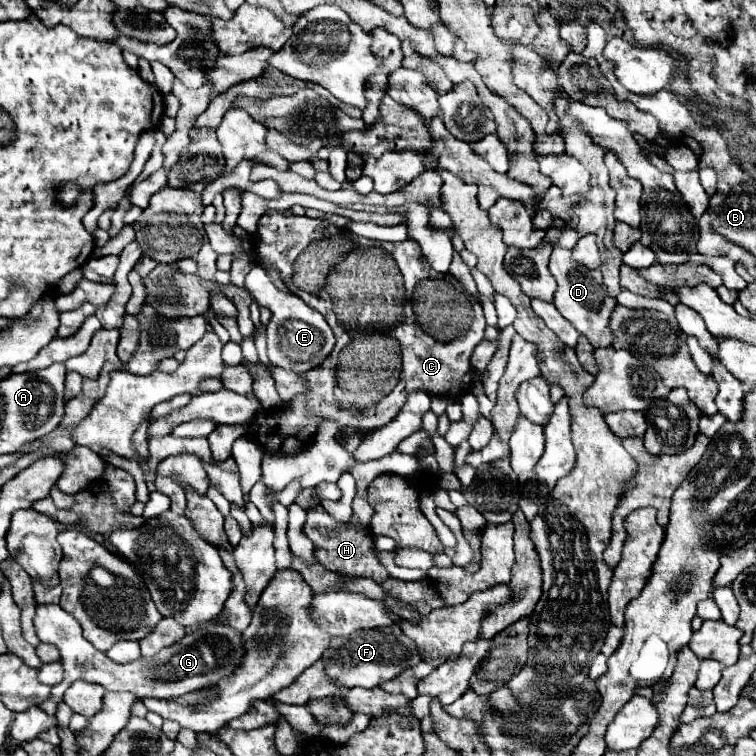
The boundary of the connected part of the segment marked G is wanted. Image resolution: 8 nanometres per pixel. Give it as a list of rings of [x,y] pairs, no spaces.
[[[37,604],[37,616],[35,616],[35,628],[41,642],[55,644],[61,654],[63,662],[63,680],[51,690],[51,696],[39,707],[49,715],[55,715],[57,702],[63,700],[65,690],[75,680],[87,680],[101,684],[105,690],[115,692],[131,692],[137,698],[177,698],[187,692],[217,684],[221,678],[231,676],[231,672],[241,664],[243,658],[243,646],[241,636],[233,632],[225,624],[207,624],[197,632],[185,634],[175,646],[169,646],[167,650],[161,650],[155,654],[155,658],[137,658],[127,664],[117,664],[109,660],[103,652],[99,652],[91,642],[87,642],[81,634],[81,626],[71,614],[63,612],[57,604]]]

